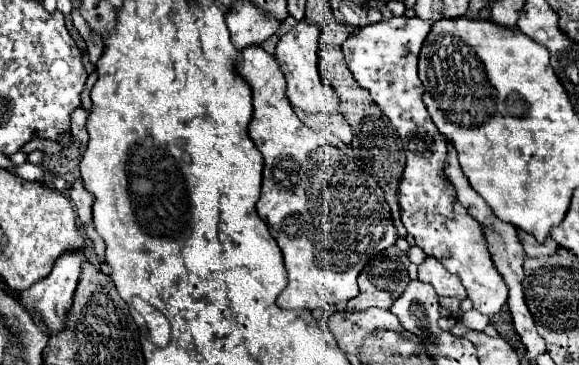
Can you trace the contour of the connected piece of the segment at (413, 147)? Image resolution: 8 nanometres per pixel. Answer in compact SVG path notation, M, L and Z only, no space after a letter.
M394 17L390 21L362 27L358 33L348 37L342 49L354 79L370 91L374 103L378 103L390 117L404 143L406 169L404 181L398 187L402 225L424 253L436 257L450 273L462 279L474 309L494 317L508 301L508 287L490 261L480 223L468 215L466 207L456 197L454 185L444 177L446 141L438 133L426 111L426 105L422 103L424 91L418 77L418 53L428 31L428 21L418 17Z

